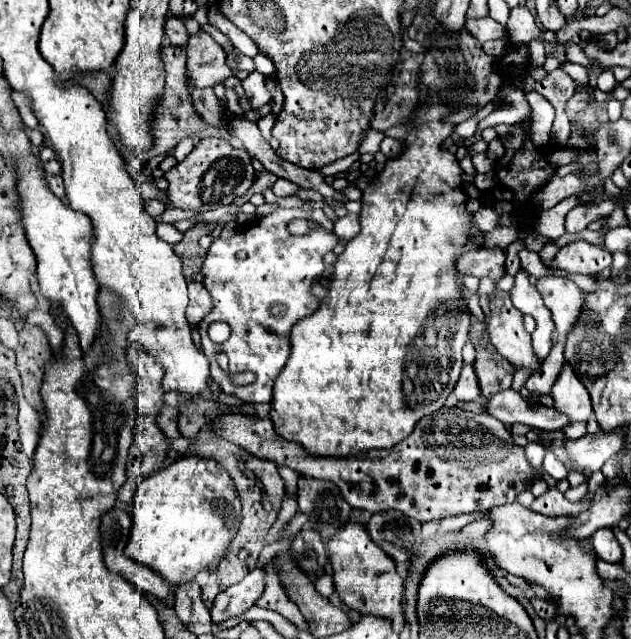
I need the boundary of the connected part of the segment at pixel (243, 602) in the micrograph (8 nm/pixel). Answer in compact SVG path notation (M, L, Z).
M274 541L264 545L254 571L250 571L240 583L224 589L214 599L214 605L210 609L210 615L212 615L214 623L226 621L226 619L232 619L232 617L240 617L246 609L250 609L260 599L260 595L264 593L264 587L266 587L264 565L266 565L266 561L270 561L272 555L276 555L276 543Z

